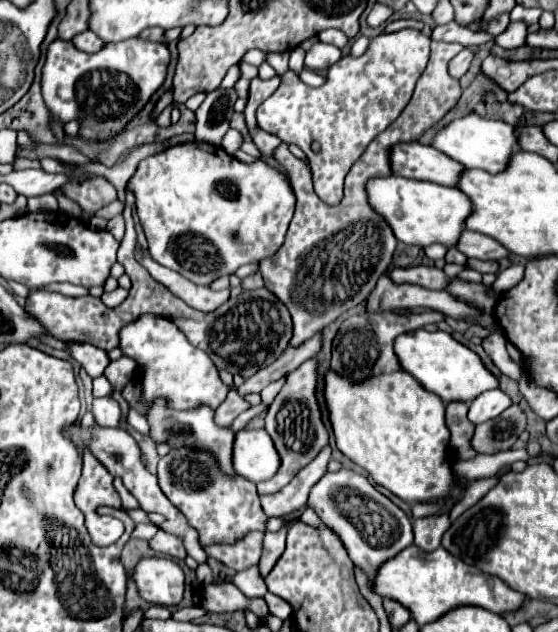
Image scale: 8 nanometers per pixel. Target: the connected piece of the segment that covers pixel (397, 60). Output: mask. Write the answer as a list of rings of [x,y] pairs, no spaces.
[[[417,29],[381,33],[371,39],[369,49],[359,59],[341,57],[331,65],[327,83],[317,89],[307,87],[293,71],[283,73],[279,89],[257,109],[261,129],[303,149],[313,171],[315,193],[327,205],[341,201],[343,179],[351,165],[409,103],[415,83],[427,65],[429,43],[431,39]]]

